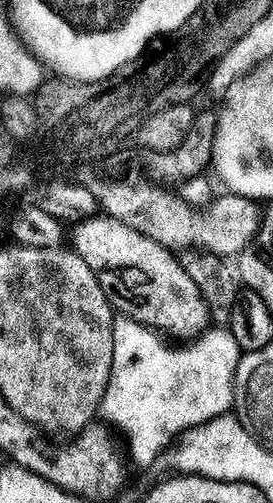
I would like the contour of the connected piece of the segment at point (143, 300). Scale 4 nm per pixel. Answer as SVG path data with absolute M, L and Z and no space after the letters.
M87 217L77 224L74 231L72 250L97 273L103 287L107 288L112 296L112 302L123 316L134 319L146 327L157 331L165 331L186 340L197 340L208 327L212 308L206 302L195 281L186 272L185 262L176 257L175 252L158 244L144 233L137 232L124 222L109 217Z

